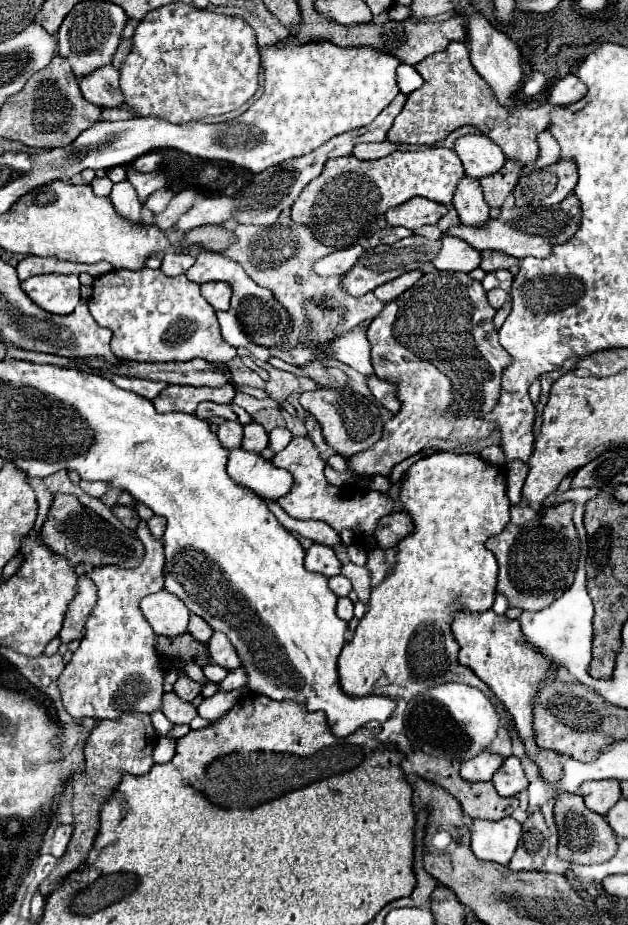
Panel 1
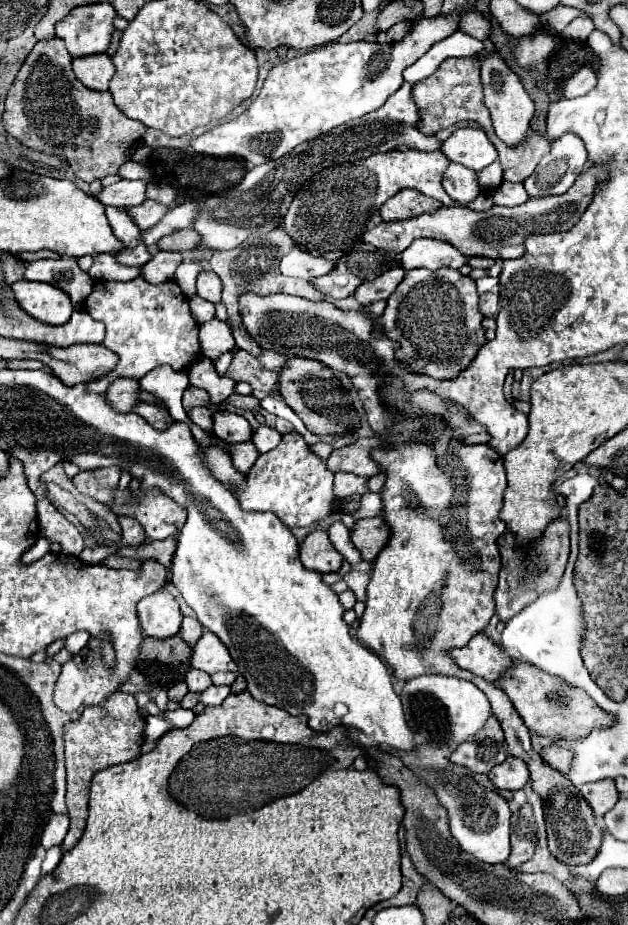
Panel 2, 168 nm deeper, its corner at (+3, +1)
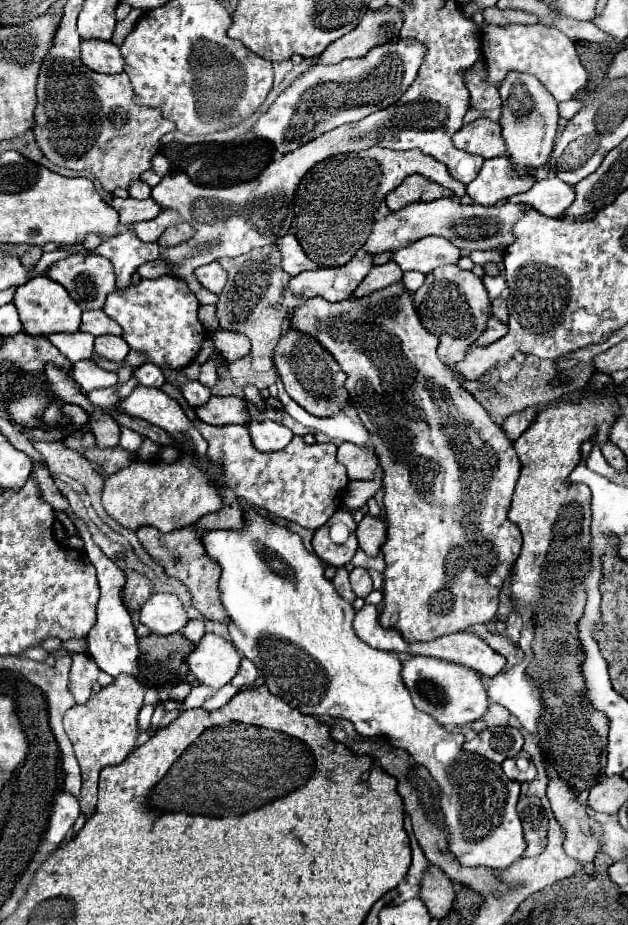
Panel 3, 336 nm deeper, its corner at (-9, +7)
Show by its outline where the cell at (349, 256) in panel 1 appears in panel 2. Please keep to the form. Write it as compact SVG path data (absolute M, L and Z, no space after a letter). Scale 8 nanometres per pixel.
M292 249L288 255L280 261L280 271L288 277L300 277L300 279L314 279L328 275L334 269L336 261L328 261L324 257L314 257L302 249Z

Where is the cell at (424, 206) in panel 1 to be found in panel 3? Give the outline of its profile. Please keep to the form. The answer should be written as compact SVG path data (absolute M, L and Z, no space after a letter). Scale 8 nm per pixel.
M410 175L404 183L400 183L394 191L386 195L386 205L390 211L398 211L404 205L416 203L416 201L434 201L440 197L454 197L446 187L440 187L438 183L430 181L422 175Z

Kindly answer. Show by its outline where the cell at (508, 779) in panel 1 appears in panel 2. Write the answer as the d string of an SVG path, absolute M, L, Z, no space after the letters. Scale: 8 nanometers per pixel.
M508 757L504 763L496 765L490 773L488 779L492 785L500 791L518 791L528 783L528 767L522 759Z

